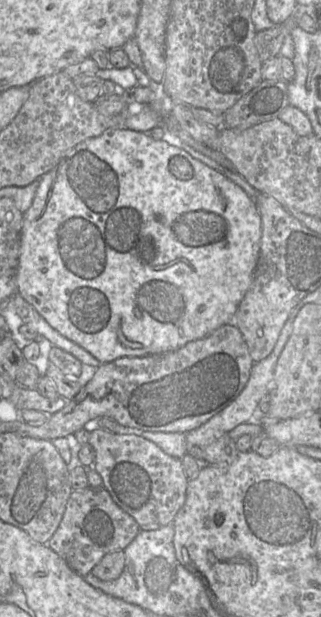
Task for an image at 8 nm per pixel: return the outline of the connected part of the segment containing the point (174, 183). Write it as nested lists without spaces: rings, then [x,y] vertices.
[[[117,127],[81,142],[39,179],[32,205],[23,214],[17,294],[30,303],[52,328],[83,347],[101,363],[120,357],[167,352],[203,338],[233,321],[241,300],[253,282],[261,236],[262,221],[256,202],[240,186],[164,140],[155,140],[145,132]]]

